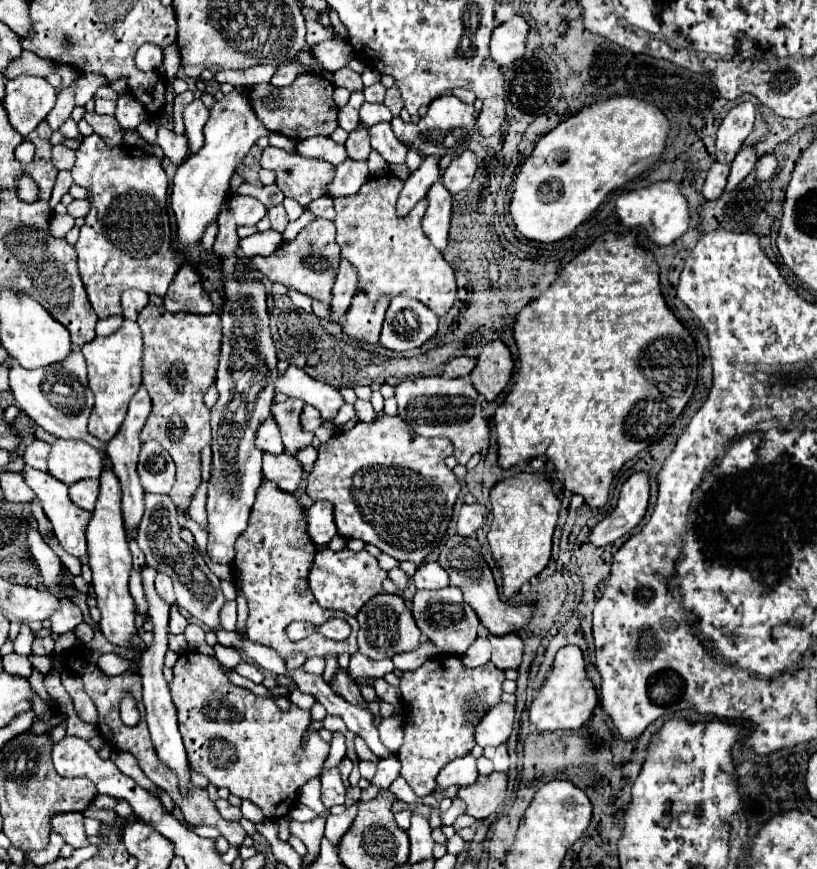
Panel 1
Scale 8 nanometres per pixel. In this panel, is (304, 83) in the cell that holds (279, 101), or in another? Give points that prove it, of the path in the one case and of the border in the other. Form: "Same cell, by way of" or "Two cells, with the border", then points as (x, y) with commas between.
Same cell, by way of (298, 102)

